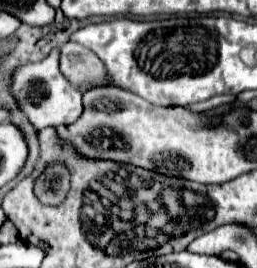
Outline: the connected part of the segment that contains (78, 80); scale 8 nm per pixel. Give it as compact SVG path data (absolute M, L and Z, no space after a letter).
M67 41L61 47L61 71L77 89L85 89L105 79L105 67L101 61L75 41Z

